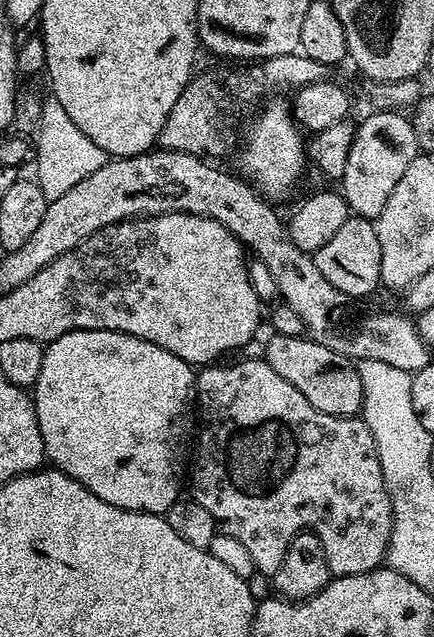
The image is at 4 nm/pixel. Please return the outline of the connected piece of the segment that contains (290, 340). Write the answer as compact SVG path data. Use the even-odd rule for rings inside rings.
M276 334L271 336L265 345L263 359L295 391L299 391L319 411L336 417L356 417L361 413L363 403L363 383L359 379L359 371L356 364L348 357L339 355L331 347L323 347L323 343L304 335Z

